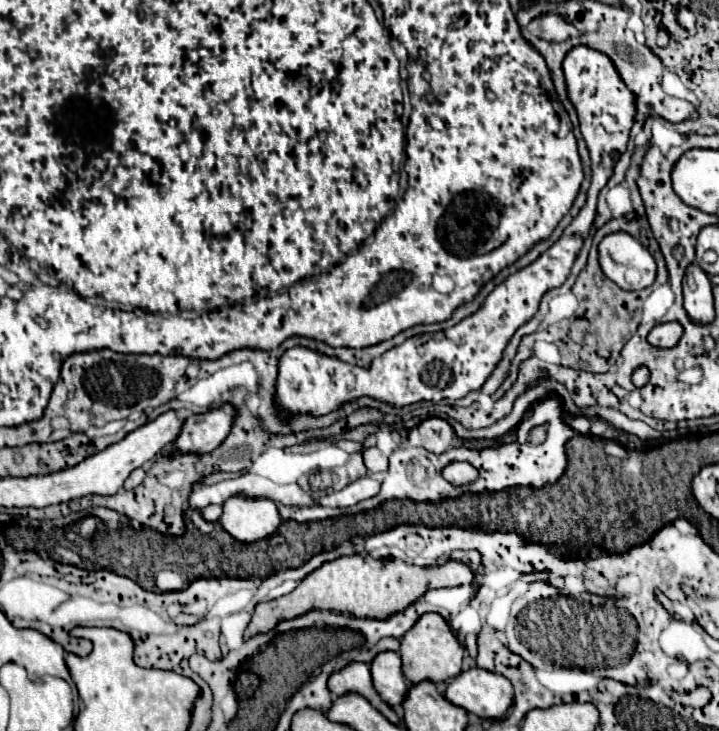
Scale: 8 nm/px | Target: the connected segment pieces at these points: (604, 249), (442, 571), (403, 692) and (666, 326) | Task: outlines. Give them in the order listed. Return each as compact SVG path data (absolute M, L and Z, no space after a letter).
M611 233L601 241L599 263L603 273L625 291L645 289L657 275L651 253L627 233Z
M363 555L339 557L335 561L321 565L317 571L305 577L293 593L273 599L269 603L259 603L245 631L245 637L249 639L259 633L269 633L279 621L301 617L311 609L349 613L353 617L363 617L363 619L367 617L387 619L389 615L395 615L407 609L427 589L459 587L459 585L469 585L471 581L473 581L471 569L465 563L457 563L457 561L451 561L441 567L415 567L397 559L373 559L369 555L367 557Z
M379 653L371 663L371 675L373 685L377 687L377 693L381 695L381 699L385 699L385 703L395 707L407 699L409 683L401 671L401 659L397 653Z
M663 323L651 329L651 333L647 335L649 345L657 347L657 349L671 349L677 345L679 337L681 337L681 325L679 323Z

